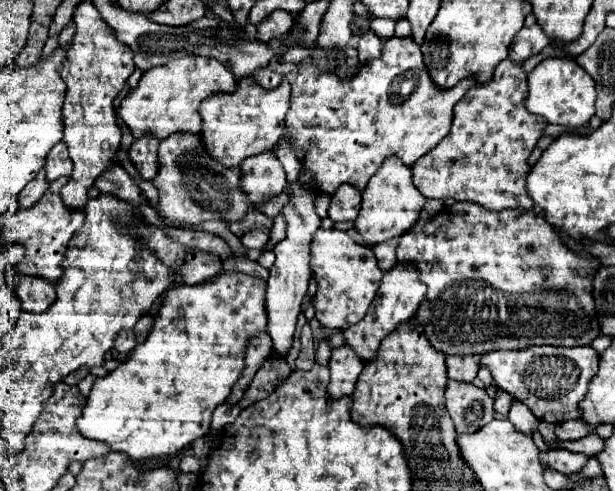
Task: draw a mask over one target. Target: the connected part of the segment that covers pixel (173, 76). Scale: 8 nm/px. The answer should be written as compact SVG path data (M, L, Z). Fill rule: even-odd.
M185 56L183 60L171 60L159 68L143 72L137 88L129 92L119 104L119 116L131 128L133 136L145 132L155 134L159 140L167 138L173 132L199 132L199 104L213 92L233 92L237 86L231 66L215 58Z

